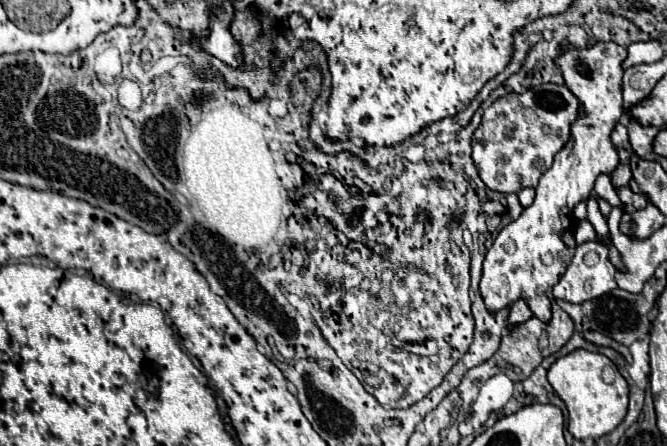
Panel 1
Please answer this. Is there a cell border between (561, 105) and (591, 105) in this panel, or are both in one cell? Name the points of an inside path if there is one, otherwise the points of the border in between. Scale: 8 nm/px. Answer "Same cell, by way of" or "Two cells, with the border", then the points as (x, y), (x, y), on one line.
Two cells, with the border (539, 182), (542, 174), (552, 167), (554, 156), (568, 143), (571, 125), (580, 115), (579, 100), (565, 85)

